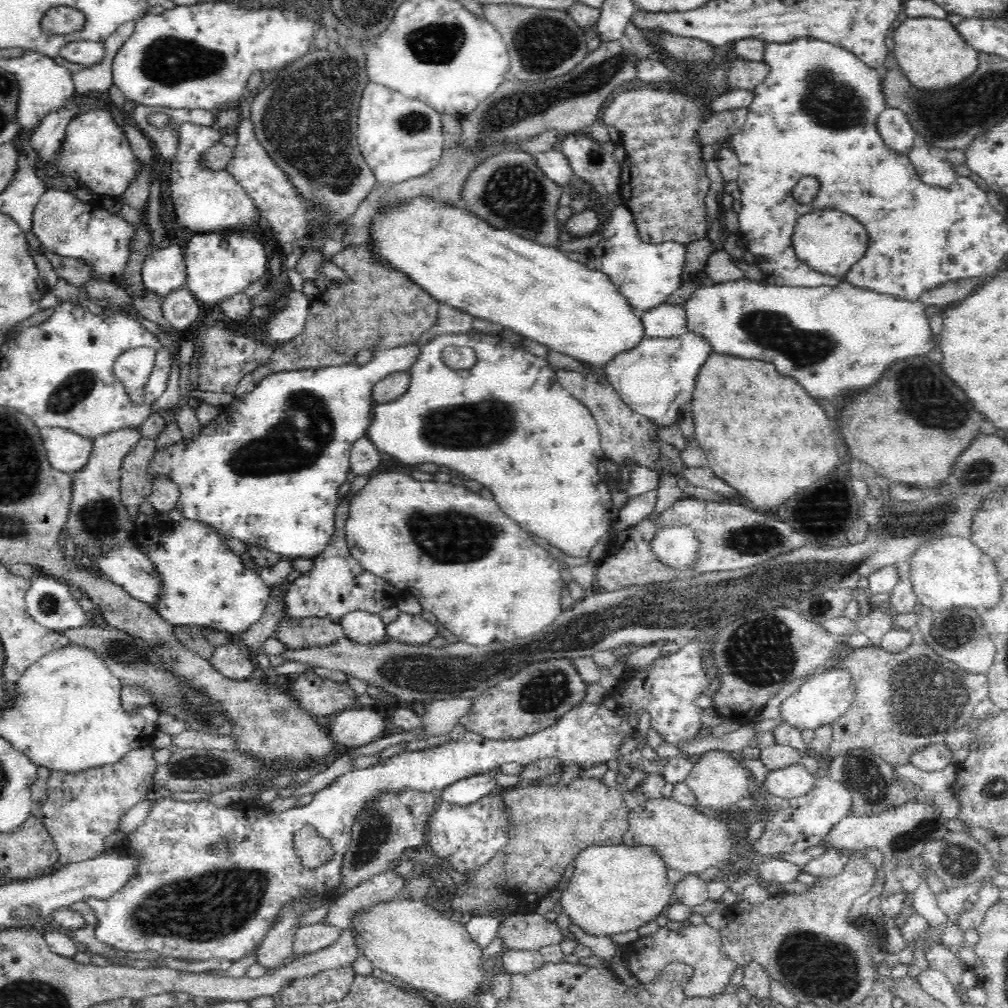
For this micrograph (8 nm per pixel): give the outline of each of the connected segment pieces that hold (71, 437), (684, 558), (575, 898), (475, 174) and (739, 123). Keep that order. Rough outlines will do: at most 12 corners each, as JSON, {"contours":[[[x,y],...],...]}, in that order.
{"contours":[[[60,426],[40,434],[54,470],[86,466],[93,439]],[[690,527],[656,531],[652,552],[676,570],[688,570],[700,541]],[[642,845],[580,851],[561,910],[594,936],[637,930],[674,899]],[[534,155],[470,172],[461,206],[498,230],[560,244],[563,187]],[[748,108],[712,115],[700,124],[700,145],[718,145],[740,132]]]}

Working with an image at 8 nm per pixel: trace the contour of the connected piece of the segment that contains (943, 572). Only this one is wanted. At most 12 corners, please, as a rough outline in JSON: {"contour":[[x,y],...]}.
{"contour":[[971,539],[922,542],[910,558],[932,611],[1000,602],[996,564]]}

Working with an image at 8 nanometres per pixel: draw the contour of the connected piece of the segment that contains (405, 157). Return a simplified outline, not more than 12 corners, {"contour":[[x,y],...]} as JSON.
{"contour":[[369,82],[357,139],[382,185],[434,170],[440,113]]}

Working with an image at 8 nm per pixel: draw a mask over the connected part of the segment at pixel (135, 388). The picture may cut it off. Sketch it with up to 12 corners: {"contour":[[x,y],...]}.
{"contour":[[155,350],[121,352],[115,377],[133,404],[144,388],[155,364]]}

